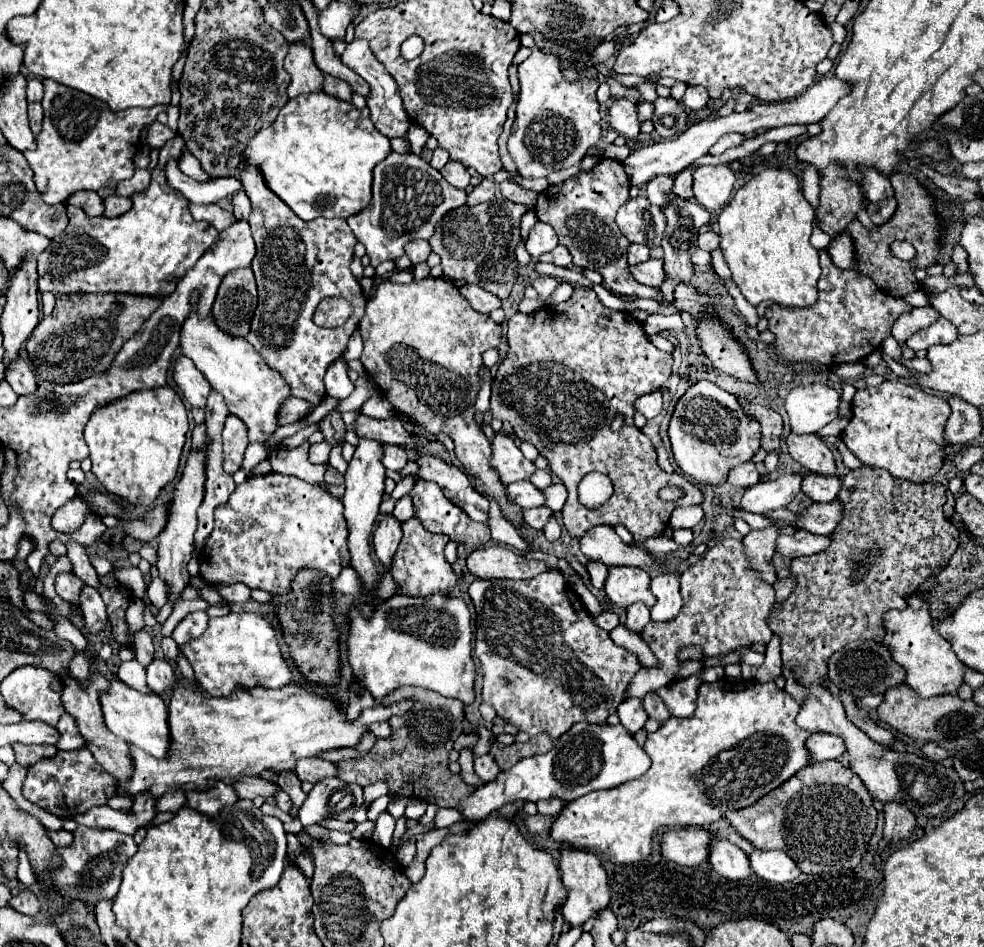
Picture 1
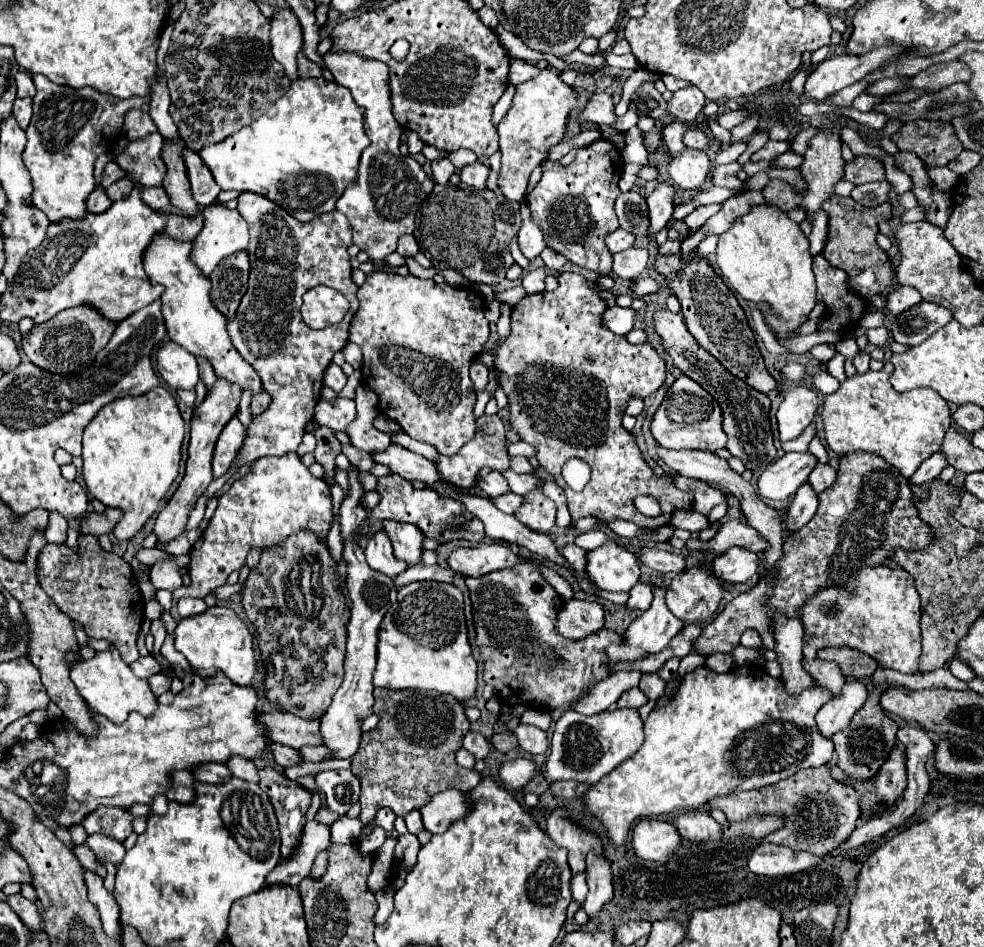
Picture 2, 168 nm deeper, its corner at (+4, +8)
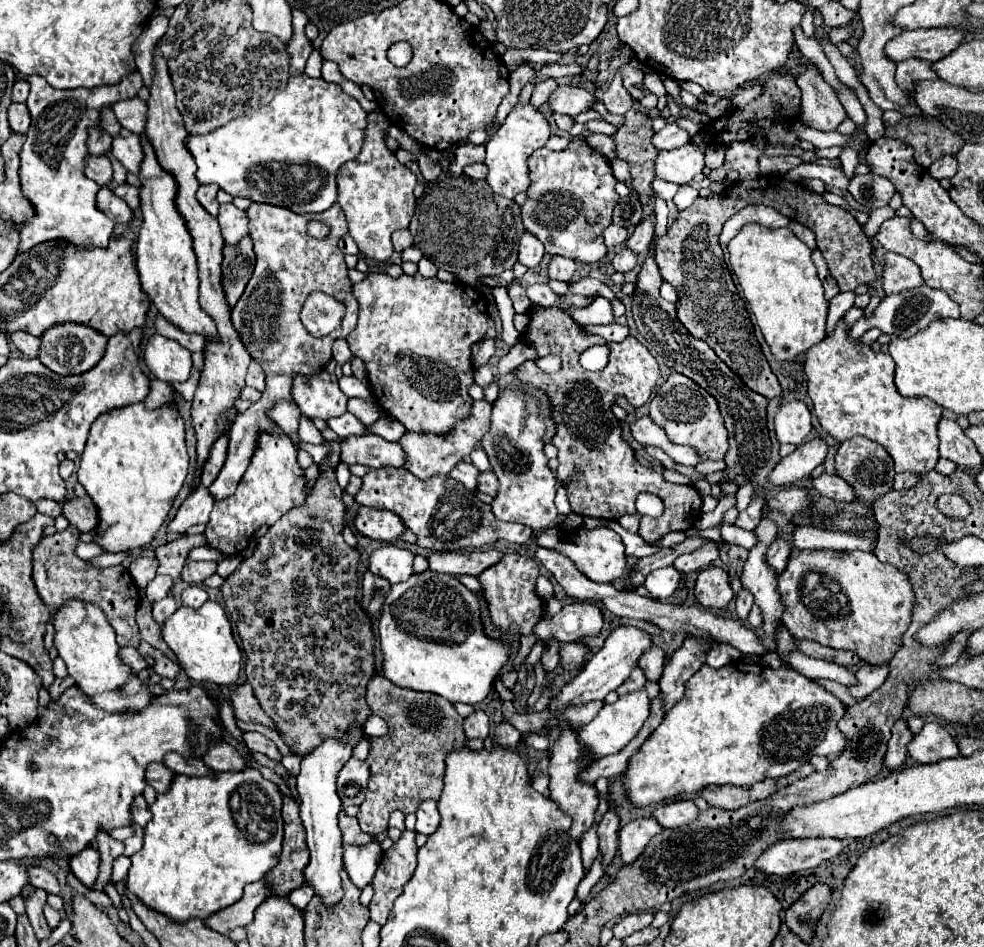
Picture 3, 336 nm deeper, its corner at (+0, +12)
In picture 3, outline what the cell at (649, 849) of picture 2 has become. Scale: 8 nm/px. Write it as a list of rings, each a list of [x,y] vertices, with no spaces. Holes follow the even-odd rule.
[[[639,818],[627,822],[619,830],[619,858],[623,864],[631,864],[643,848],[649,844],[649,840],[659,834],[663,828],[653,818]]]

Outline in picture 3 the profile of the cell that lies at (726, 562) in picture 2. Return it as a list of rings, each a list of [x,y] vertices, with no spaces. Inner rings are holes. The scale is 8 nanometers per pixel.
[[[709,566],[705,572],[701,570],[693,590],[695,600],[705,608],[725,608],[733,600],[733,592],[729,592],[727,572],[717,566]]]

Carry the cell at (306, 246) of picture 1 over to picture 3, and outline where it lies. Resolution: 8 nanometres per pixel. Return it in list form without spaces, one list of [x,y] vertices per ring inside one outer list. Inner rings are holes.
[[[253,202],[247,210],[249,216],[249,236],[253,240],[253,250],[257,254],[255,272],[233,308],[233,326],[241,336],[241,342],[249,350],[249,354],[261,364],[267,376],[267,390],[261,400],[247,408],[247,412],[237,414],[229,430],[229,448],[227,460],[221,468],[217,480],[209,486],[209,494],[213,500],[223,500],[231,496],[245,474],[245,468],[255,452],[255,444],[259,438],[259,430],[283,434],[265,412],[277,400],[291,400],[291,382],[295,374],[315,374],[331,360],[331,344],[335,338],[349,336],[349,332],[357,324],[357,300],[351,292],[351,282],[347,278],[347,266],[343,262],[343,252],[337,242],[343,234],[347,234],[347,220],[339,204],[333,204],[329,210],[319,214],[295,214],[287,208],[257,204]],[[321,220],[331,226],[331,234],[323,240],[311,238],[305,228],[307,222]],[[311,292],[325,292],[335,300],[345,304],[345,316],[331,334],[325,338],[313,338],[299,320],[299,310]]]

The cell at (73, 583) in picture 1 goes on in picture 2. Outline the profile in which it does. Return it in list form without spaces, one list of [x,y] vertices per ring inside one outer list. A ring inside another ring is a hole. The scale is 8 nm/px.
[[[83,534],[79,536],[79,546],[81,552],[73,552],[69,546],[57,546],[57,544],[47,544],[41,554],[39,554],[39,568],[37,568],[37,578],[41,588],[55,600],[55,604],[67,614],[71,616],[75,622],[79,622],[85,632],[91,638],[103,638],[103,640],[111,640],[115,644],[115,648],[121,652],[123,660],[127,664],[133,664],[139,658],[139,650],[137,650],[137,632],[141,630],[141,592],[137,586],[137,578],[135,572],[131,570],[129,564],[125,564],[125,560],[121,556],[117,556],[115,552],[107,552],[101,548],[99,540],[91,534]]]

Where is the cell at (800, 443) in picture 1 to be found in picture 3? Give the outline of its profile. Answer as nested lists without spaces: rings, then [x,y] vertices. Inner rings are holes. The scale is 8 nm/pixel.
[[[821,474],[819,478],[811,480],[811,484],[825,498],[831,498],[831,500],[837,500],[837,502],[843,502],[843,504],[855,502],[853,488],[843,478],[835,476],[835,474]]]

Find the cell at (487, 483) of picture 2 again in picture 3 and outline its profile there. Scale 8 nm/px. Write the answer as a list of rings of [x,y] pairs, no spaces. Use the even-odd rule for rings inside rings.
[[[461,460],[461,462],[449,472],[449,476],[451,476],[453,480],[461,482],[465,488],[475,490],[475,488],[477,488],[477,476],[479,476],[479,470],[477,470],[471,462]]]

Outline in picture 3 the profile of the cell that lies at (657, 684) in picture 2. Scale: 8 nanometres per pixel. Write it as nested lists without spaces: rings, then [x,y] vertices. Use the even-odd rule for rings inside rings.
[[[659,646],[647,648],[647,652],[643,652],[643,658],[639,658],[639,666],[641,666],[645,678],[651,682],[659,682],[659,678],[663,674],[663,664],[665,664],[665,654]]]

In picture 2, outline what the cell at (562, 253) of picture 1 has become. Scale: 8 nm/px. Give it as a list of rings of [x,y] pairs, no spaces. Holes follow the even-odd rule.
[[[545,248],[545,250],[541,252],[541,258],[543,258],[545,266],[547,266],[551,272],[559,272],[559,270],[563,268],[563,264],[567,262],[563,256],[559,256],[559,252],[551,252],[549,248]]]

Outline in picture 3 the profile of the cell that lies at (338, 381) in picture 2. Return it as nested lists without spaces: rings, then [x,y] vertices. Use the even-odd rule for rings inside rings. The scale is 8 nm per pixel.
[[[349,376],[349,378],[341,378],[339,380],[339,386],[341,390],[349,396],[349,398],[369,398],[371,396],[371,388],[367,382],[363,380],[357,380],[355,376]]]

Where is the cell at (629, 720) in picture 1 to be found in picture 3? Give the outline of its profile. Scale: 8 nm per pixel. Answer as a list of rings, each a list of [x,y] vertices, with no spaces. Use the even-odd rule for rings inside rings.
[[[635,666],[635,672],[631,672],[631,676],[617,688],[617,694],[623,696],[627,692],[633,692],[633,690],[641,690],[645,686],[645,676],[643,676],[643,670],[639,666]]]

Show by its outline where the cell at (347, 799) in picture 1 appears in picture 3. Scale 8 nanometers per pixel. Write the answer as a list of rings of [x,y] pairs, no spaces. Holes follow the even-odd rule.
[[[351,758],[345,762],[337,778],[337,792],[343,806],[351,806],[351,804],[359,806],[365,800],[369,776],[371,776],[371,770],[363,760]]]

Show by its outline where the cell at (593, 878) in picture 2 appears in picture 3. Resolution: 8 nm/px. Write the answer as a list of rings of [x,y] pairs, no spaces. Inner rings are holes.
[[[609,808],[599,824],[597,836],[599,836],[599,850],[603,854],[603,870],[609,868],[611,858],[617,852],[617,832],[619,832],[619,816],[613,808]]]

